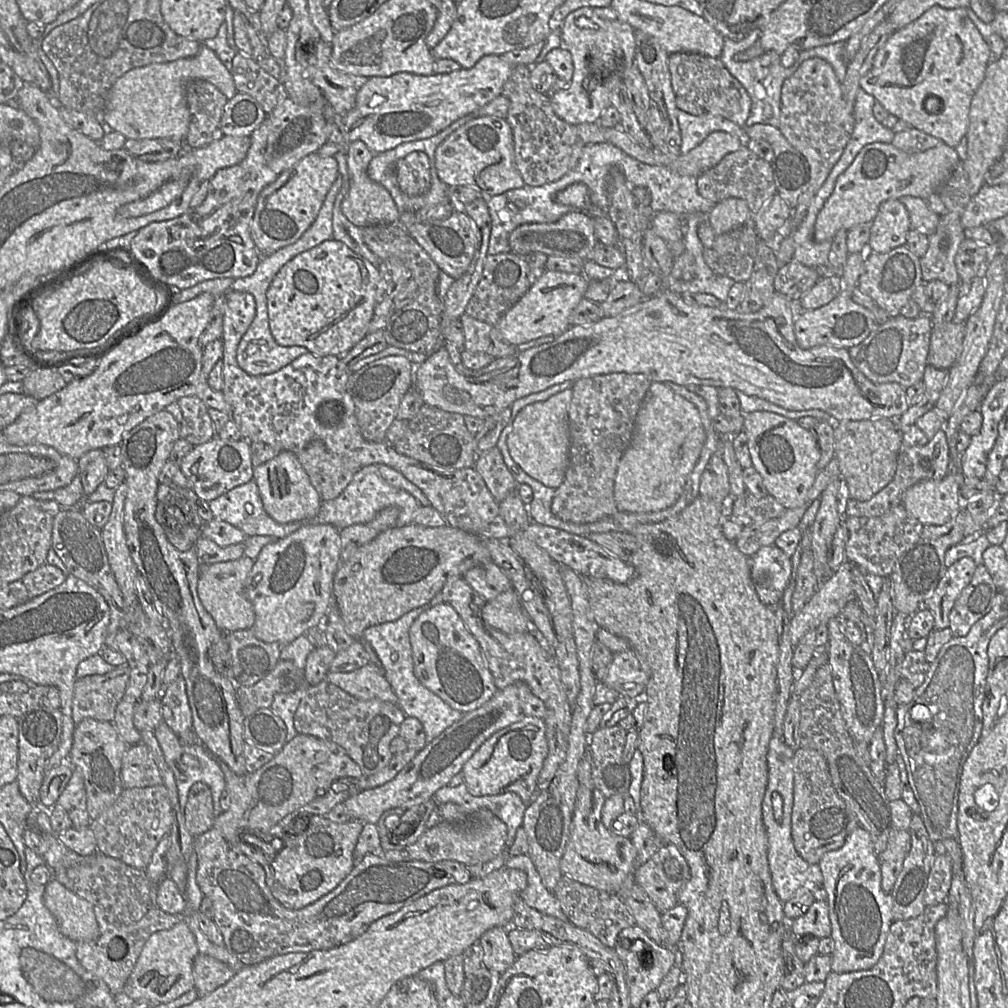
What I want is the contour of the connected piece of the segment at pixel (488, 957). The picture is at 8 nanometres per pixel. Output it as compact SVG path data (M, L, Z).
M506 927L490 928L480 937L479 943L483 950L482 965L500 974L504 973L517 958Z

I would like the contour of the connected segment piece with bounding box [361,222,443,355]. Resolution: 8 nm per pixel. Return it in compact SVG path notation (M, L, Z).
M400 222L377 224L361 229L363 240L370 250L381 260L389 258L399 259L411 271L412 279L418 286L414 301L395 311L390 318L385 329L388 345L419 354L430 355L443 342L441 338L443 300L437 294L440 268Z

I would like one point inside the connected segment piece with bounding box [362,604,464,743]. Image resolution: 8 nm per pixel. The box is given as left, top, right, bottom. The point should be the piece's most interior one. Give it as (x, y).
(390, 641)

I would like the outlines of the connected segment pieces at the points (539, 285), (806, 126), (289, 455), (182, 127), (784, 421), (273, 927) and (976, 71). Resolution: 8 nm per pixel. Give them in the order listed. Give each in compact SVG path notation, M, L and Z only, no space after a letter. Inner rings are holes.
M545 270L495 327L507 343L515 346L547 335L557 337L570 327L569 316L584 297L588 283L583 274Z
M813 57L803 61L798 69L784 81L781 89L779 130L787 141L806 158L810 167L810 180L799 197L797 207L791 213L791 234L783 238L779 250L774 251L778 266L783 266L793 259L794 229L805 219L816 193L841 157L852 135L854 124L854 106L846 102L842 93L842 83L837 79L833 67L825 60Z
M281 451L275 458L255 467L253 480L258 486L265 511L278 523L309 520L314 518L320 510L322 499L293 452Z
M201 45L195 56L134 68L118 78L108 93L103 119L114 131L123 134L127 139L166 138L184 143L190 124L186 86L196 79L210 82L228 100L238 92L232 73L213 50Z
M754 411L745 414L743 430L748 437L748 447L753 467L762 476L768 494L772 495L786 509L804 505L808 491L819 472L820 450L811 432L799 426L797 421L769 411Z
M215 828L193 840L197 857L196 880L201 892L211 899L212 919L220 930L224 946L243 965L258 964L266 959L291 953L328 950L348 943L362 935L376 920L399 911L405 905L452 883L441 869L440 862L393 862L380 852L366 854L357 860L351 872L328 894L297 910L284 907L272 894L266 882L266 872L261 864L237 853Z
M934 6L889 37L876 53L871 69L860 79L859 87L874 97L890 115L955 148L967 133L971 101L985 78L990 62L990 48L968 17L967 9ZM928 97L940 101L939 112L929 113L925 110Z

